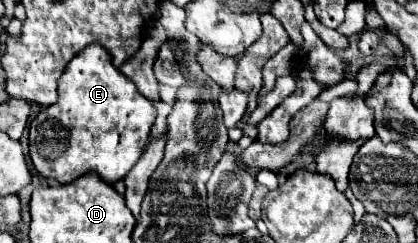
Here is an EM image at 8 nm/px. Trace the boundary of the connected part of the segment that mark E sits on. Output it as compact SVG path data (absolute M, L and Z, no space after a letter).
M97 43L87 45L67 63L67 69L59 79L57 93L57 103L45 107L29 125L29 157L35 169L43 177L57 179L59 183L71 183L89 171L97 173L111 185L125 179L147 145L149 129L157 117L153 103L137 91L135 83L113 65L111 55Z

